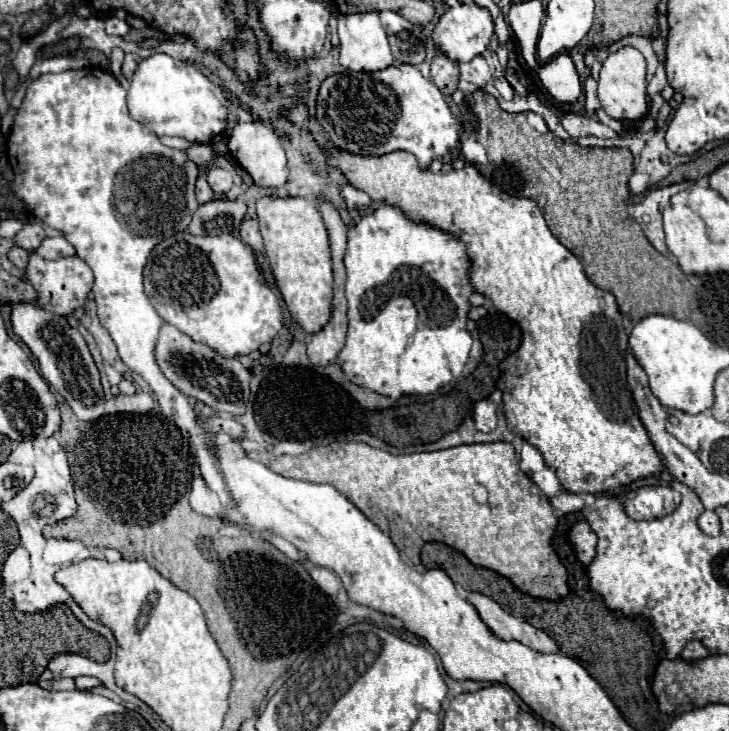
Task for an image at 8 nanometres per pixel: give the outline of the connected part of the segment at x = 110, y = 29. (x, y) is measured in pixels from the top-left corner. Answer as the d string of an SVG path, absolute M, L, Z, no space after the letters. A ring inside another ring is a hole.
M116 16L106 20L106 32L112 34L112 36L124 36L128 30L130 30L130 26L124 20L116 18Z

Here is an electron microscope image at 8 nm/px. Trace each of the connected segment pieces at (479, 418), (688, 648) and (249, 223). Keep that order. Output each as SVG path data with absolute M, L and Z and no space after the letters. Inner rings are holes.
M496 390L494 394L490 394L490 398L480 400L474 406L474 422L476 422L478 430L490 432L496 428L496 410L498 410L500 402L502 402L502 392Z
M692 640L690 644L686 644L684 650L682 650L682 654L680 654L680 658L682 658L684 662L696 662L696 660L704 660L704 658L708 658L708 656L710 656L708 648L704 648L698 640Z
M246 218L240 226L240 238L252 246L252 250L256 254L264 254L264 244L262 244L262 236L260 236L260 230L258 230L258 220L250 220Z

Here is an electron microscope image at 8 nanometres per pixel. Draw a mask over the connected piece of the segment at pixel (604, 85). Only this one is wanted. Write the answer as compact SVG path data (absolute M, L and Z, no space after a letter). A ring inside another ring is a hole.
M620 48L618 52L610 54L606 58L606 62L602 64L602 72L598 78L598 98L600 104L604 108L604 112L614 118L614 120L624 120L637 118L634 121L642 120L642 108L644 108L644 116L648 109L648 100L646 100L646 60L644 56L632 48ZM640 108L640 114L638 114Z

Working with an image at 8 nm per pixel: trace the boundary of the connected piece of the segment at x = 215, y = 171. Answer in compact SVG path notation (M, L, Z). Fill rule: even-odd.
M212 168L208 172L208 184L216 194L226 194L232 188L232 174L224 168Z

